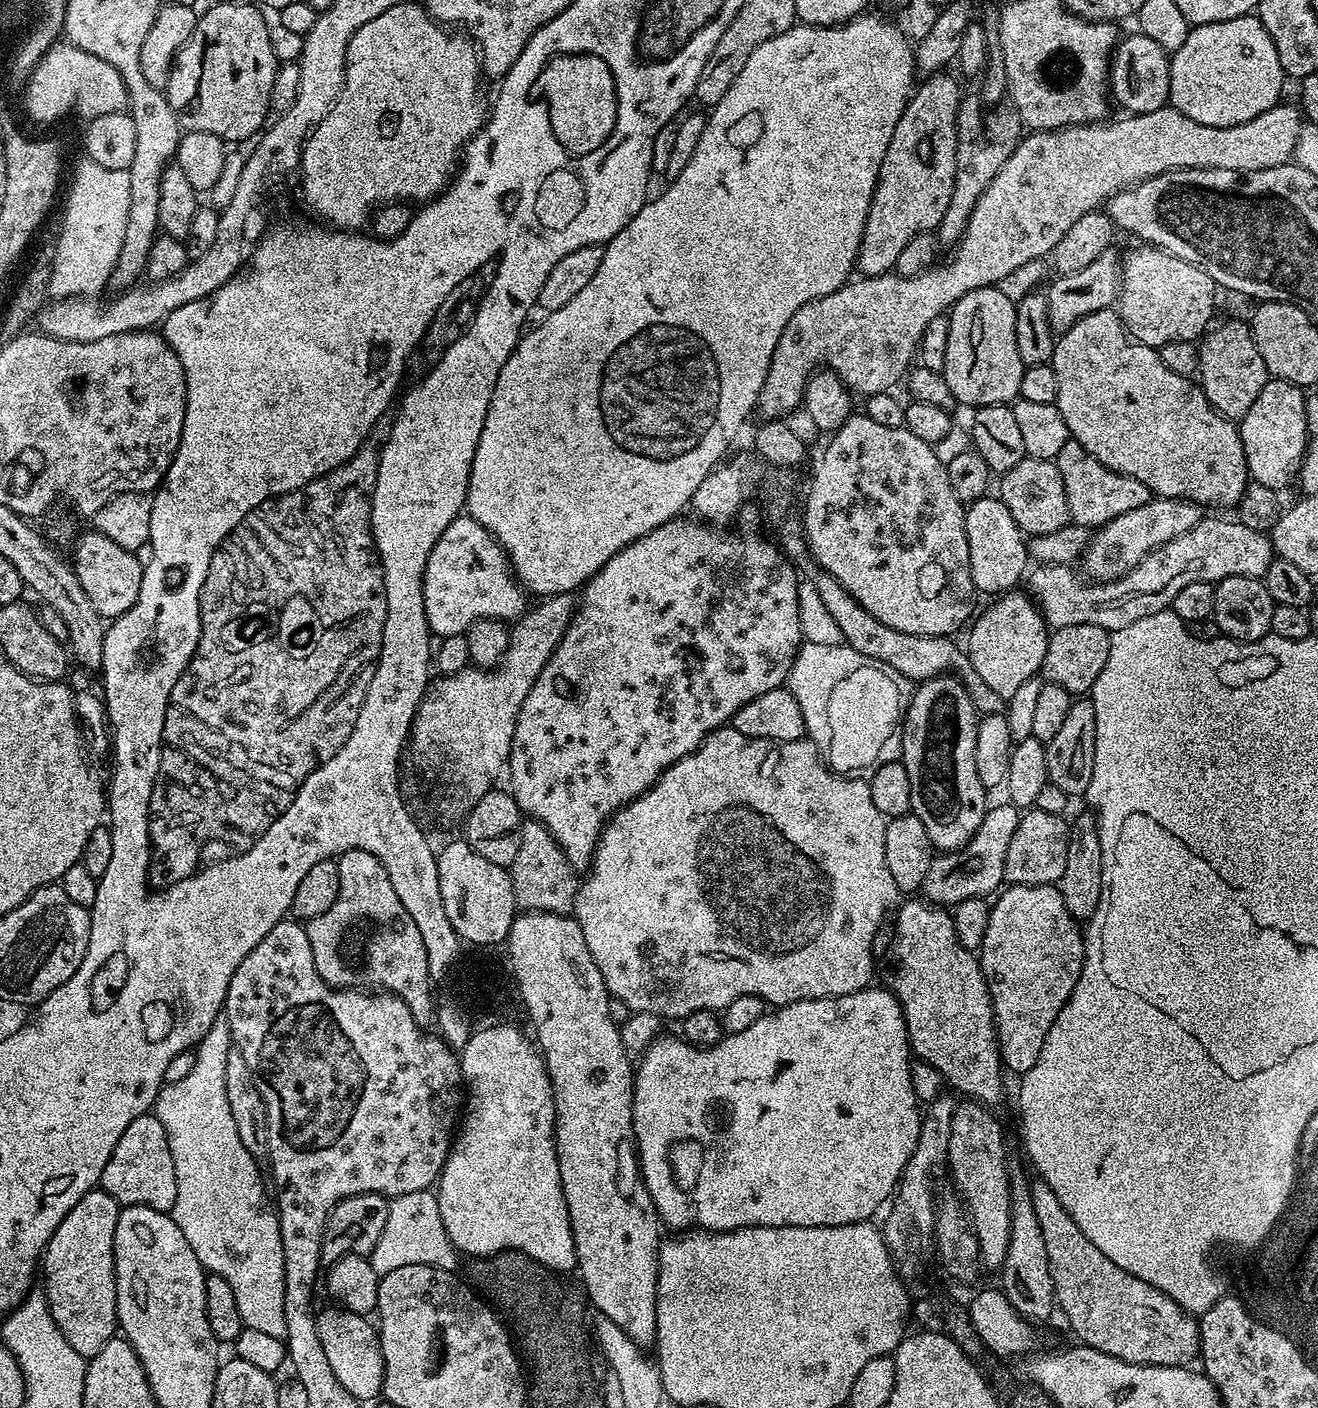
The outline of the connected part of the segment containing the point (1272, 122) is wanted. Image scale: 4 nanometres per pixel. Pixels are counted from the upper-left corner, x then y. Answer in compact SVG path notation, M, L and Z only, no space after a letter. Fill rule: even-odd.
M1295 103L1292 104L1275 104L1250 122L1225 128L1202 126L1202 122L1186 118L1186 114L1177 108L1165 106L1153 112L1125 115L1125 120L1116 120L1113 124L1078 124L1074 128L1036 130L1028 134L1032 136L1025 135L1014 154L1006 158L1002 170L994 174L994 182L982 190L982 198L978 198L978 206L974 206L974 214L970 214L964 236L955 245L953 252L956 253L945 264L937 263L916 276L889 274L853 279L834 294L826 294L826 298L818 298L802 306L802 310L798 310L798 314L786 322L786 330L782 330L782 338L778 338L768 377L760 391L759 415L764 415L763 419L769 421L796 412L804 399L808 377L821 366L836 372L844 387L853 393L876 396L879 392L890 391L899 380L901 383L905 379L906 373L913 367L920 339L930 318L945 315L956 300L970 290L996 286L1000 279L1013 273L1018 266L1047 257L1054 246L1058 246L1062 234L1066 234L1066 230L1070 230L1070 226L1074 226L1082 214L1097 211L1107 205L1111 196L1134 184L1179 168L1225 168L1257 172L1289 163L1295 157L1302 127L1301 109Z

